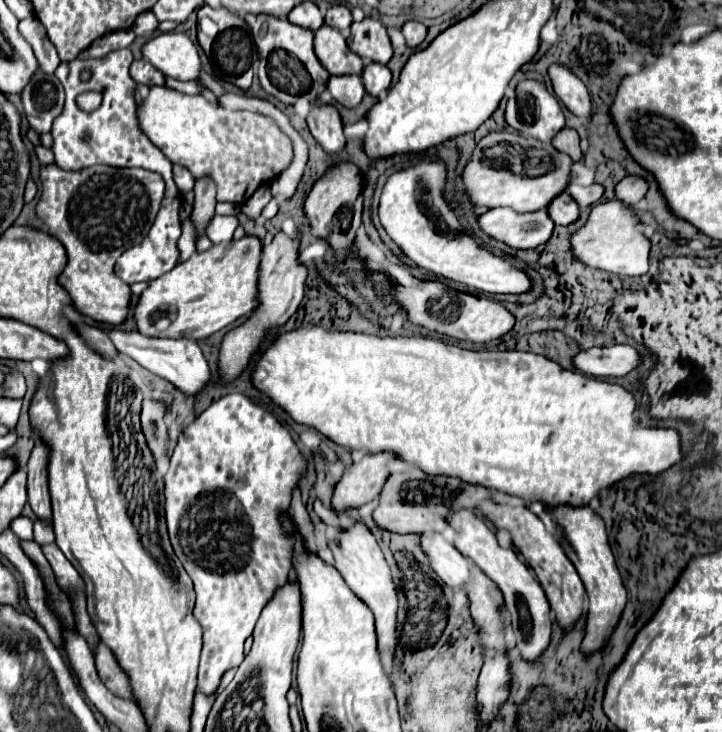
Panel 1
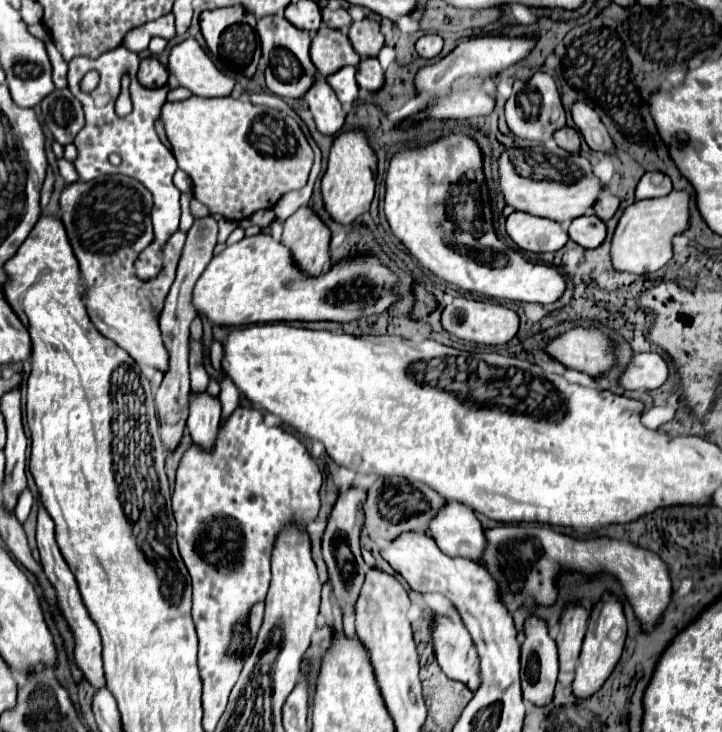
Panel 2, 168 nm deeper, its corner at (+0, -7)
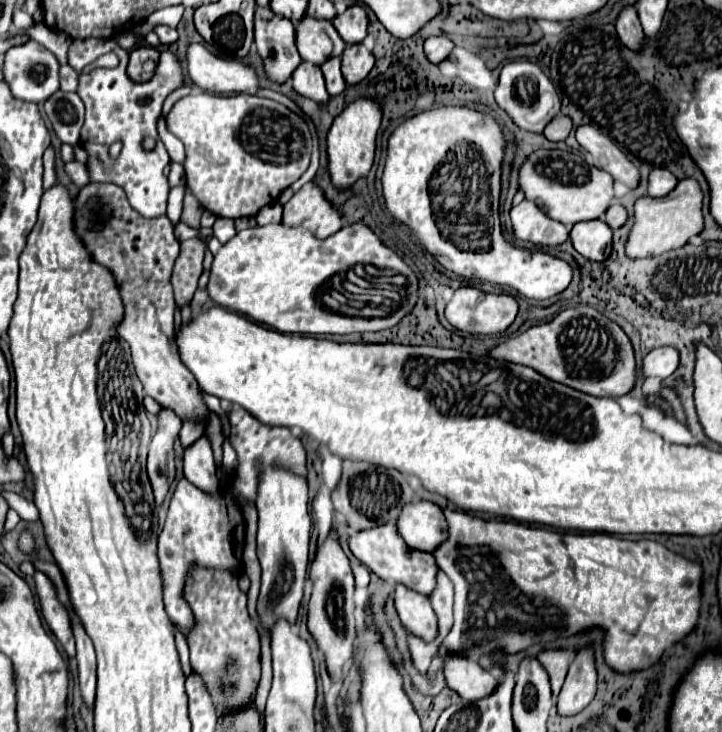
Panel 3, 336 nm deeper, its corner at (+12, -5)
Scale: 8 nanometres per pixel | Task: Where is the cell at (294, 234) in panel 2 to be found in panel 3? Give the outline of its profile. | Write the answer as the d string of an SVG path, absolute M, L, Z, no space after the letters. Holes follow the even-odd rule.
M314 182L304 184L284 206L284 224L302 226L318 238L328 238L342 228L342 212Z

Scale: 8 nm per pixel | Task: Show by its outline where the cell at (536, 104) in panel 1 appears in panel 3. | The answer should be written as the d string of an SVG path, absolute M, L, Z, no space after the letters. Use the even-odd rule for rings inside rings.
M516 60L516 62L508 62L502 72L500 72L500 82L498 88L494 92L496 102L502 110L506 110L512 120L530 132L542 132L544 126L560 114L560 98L556 94L554 84L550 82L550 78L542 72L542 68L534 62L528 60Z

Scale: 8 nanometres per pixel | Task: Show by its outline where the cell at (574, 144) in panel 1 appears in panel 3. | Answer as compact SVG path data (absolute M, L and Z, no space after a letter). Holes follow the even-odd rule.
M558 114L546 128L544 128L544 136L550 140L550 142L562 142L568 138L572 130L572 120L564 114Z

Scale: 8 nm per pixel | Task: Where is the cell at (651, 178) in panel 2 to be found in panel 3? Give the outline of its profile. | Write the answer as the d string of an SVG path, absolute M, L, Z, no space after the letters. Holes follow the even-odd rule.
M652 170L650 174L650 180L648 180L648 194L650 196L666 196L668 192L672 192L678 184L678 178L668 172L668 170Z

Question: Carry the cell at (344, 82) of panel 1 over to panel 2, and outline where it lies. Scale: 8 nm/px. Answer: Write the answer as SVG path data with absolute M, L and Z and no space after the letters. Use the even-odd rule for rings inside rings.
M344 66L342 70L338 70L334 76L328 76L328 84L332 86L332 90L336 92L336 98L350 108L356 100L358 100L358 82L356 82L356 68L352 66Z

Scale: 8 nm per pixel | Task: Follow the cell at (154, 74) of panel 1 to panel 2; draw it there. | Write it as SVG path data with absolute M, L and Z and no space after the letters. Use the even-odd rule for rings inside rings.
M144 58L140 62L138 82L146 88L162 88L168 82L168 70L156 58Z

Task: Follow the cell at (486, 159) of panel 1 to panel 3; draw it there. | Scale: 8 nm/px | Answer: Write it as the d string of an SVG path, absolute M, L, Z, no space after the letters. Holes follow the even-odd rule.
M538 150L528 158L520 172L520 190L526 192L528 200L542 206L550 218L572 228L576 222L604 216L614 200L614 178L596 166L588 166L574 152Z

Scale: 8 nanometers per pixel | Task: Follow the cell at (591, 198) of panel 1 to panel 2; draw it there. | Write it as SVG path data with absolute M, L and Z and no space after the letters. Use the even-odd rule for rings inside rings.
M600 192L598 200L596 200L596 206L594 206L592 210L594 210L594 214L596 214L600 220L608 220L608 218L616 212L618 204L620 204L620 200L618 200L616 196L612 196L612 194L608 194L608 192Z

